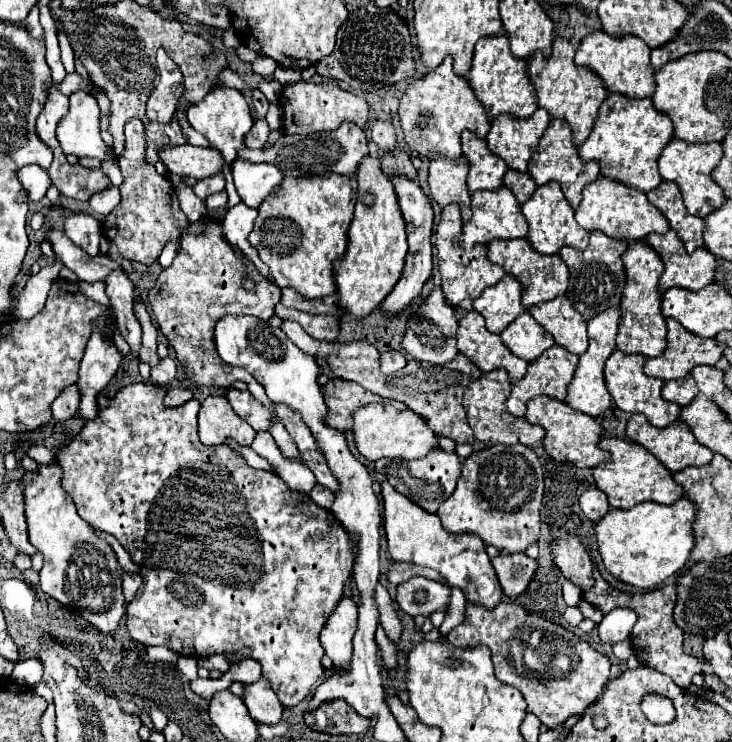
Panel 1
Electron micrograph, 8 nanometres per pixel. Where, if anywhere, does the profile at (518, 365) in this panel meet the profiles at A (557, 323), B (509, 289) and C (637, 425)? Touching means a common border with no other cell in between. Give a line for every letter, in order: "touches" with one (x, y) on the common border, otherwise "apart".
A: apart
B: touches (485, 322)
C: apart

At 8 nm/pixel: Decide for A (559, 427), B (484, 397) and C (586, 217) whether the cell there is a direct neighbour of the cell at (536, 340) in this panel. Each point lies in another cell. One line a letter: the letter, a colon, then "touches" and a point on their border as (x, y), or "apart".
A: apart
B: apart
C: apart

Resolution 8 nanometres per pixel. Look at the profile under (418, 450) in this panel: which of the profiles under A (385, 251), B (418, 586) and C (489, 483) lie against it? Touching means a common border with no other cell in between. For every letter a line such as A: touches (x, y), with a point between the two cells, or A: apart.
A: apart
B: apart
C: apart

